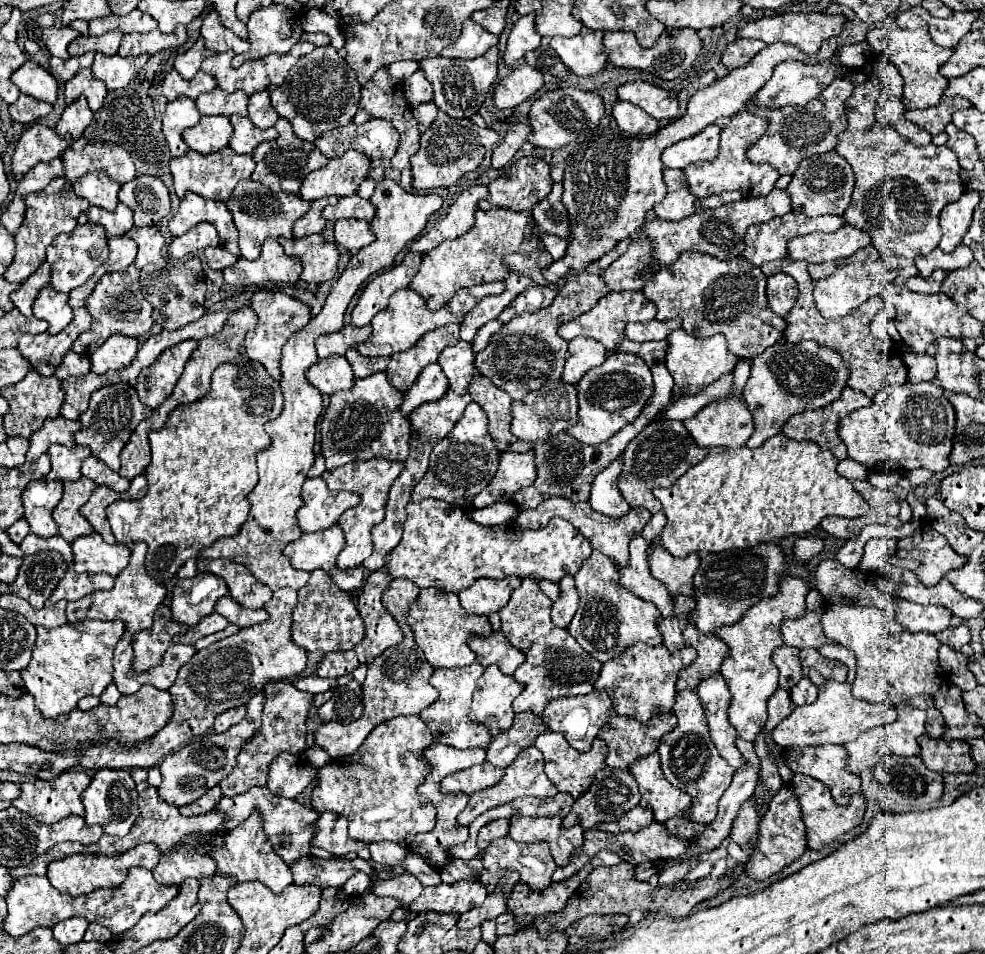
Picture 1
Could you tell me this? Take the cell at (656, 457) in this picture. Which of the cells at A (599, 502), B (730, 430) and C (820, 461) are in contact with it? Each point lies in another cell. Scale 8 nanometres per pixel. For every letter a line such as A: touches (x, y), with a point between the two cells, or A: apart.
A: touches (618, 485)
B: touches (693, 438)
C: touches (688, 469)

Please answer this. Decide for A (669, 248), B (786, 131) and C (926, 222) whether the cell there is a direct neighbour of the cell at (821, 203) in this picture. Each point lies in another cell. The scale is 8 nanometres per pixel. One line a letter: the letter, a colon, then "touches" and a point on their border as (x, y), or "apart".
A: touches (790, 198)
B: touches (811, 156)
C: touches (853, 177)

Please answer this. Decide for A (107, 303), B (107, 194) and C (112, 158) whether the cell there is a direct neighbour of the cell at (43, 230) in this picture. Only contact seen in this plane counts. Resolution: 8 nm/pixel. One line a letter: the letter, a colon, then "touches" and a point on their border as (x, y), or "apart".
A: apart
B: touches (80, 196)
C: touches (67, 180)

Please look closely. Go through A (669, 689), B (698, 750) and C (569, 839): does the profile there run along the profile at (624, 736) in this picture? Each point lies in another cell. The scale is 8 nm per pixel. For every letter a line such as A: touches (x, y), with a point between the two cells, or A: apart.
A: touches (638, 720)
B: touches (668, 732)
C: apart

